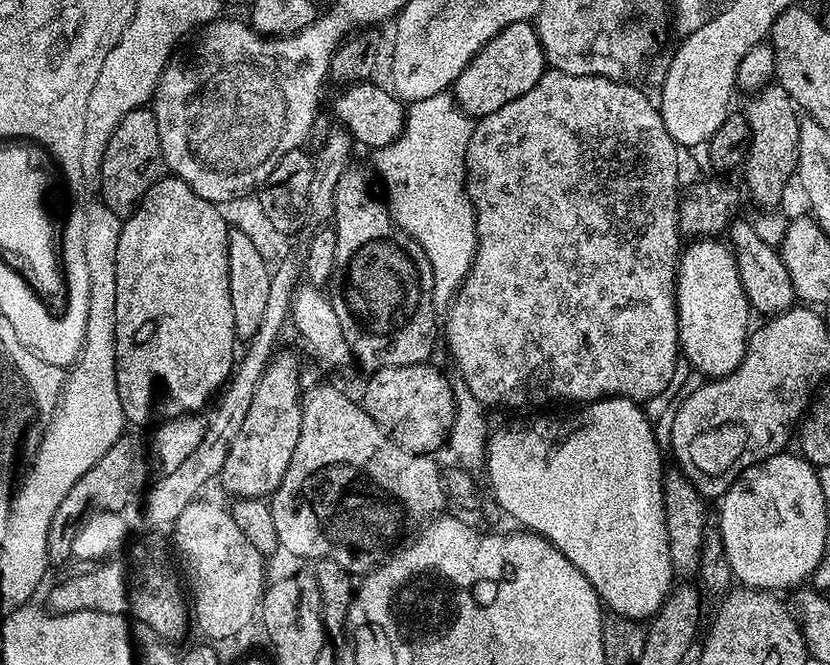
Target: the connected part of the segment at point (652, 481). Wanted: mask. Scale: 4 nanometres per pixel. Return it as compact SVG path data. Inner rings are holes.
M609 396L606 400L593 400L592 403L583 405L579 410L576 410L573 416L566 417L561 424L556 420L552 420L549 424L532 424L529 428L504 428L501 432L496 433L493 431L491 435L487 437L486 473L488 472L488 480L492 483L491 495L501 504L501 508L506 516L512 516L521 529L527 530L533 534L539 534L543 540L549 540L550 543L552 543L552 545L585 576L590 582L590 586L596 588L596 593L600 596L601 605L603 605L609 613L619 613L622 618L648 622L656 615L656 611L662 607L664 599L668 596L669 592L672 591L674 587L674 573L672 570L672 563L670 562L670 542L666 538L666 526L663 523L666 520L666 514L664 513L664 503L662 502L662 482L664 481L666 465L664 465L663 458L660 457L660 444L656 441L656 432L652 429L651 422L644 417L644 412L640 408L643 407L641 407L637 401L627 400L621 396Z

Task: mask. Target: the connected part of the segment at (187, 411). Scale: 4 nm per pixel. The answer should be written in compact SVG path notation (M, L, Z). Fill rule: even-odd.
M165 174L154 186L150 186L148 195L140 201L135 212L122 223L122 234L118 238L118 298L114 298L114 322L116 323L116 381L118 382L118 398L122 402L124 419L129 425L148 424L151 420L163 422L176 416L190 416L199 413L200 408L208 404L208 399L229 383L234 365L238 359L238 341L234 314L230 307L230 266L228 265L228 233L230 224L224 221L224 216L217 205L206 198L194 194L194 190L185 180L178 176Z

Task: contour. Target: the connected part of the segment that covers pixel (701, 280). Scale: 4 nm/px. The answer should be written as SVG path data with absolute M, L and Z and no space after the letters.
M700 238L683 249L676 269L676 317L680 352L704 378L729 376L742 362L750 327L748 299L738 278L736 257L727 243Z

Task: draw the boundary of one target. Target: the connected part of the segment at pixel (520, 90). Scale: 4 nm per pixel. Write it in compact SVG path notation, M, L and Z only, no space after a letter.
M523 20L506 26L492 39L458 74L450 92L460 108L467 116L479 118L486 114L494 114L506 102L514 102L514 98L522 98L526 90L534 90L546 71L546 61L542 42L536 33L535 23Z

